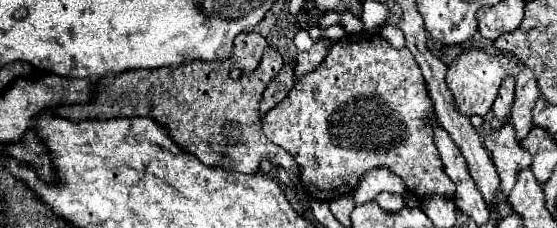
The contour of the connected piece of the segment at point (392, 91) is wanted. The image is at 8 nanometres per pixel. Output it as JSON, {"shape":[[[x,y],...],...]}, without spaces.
{"shape":[[[363,30],[337,40],[313,72],[295,80],[287,98],[263,116],[263,132],[271,142],[295,156],[301,168],[301,180],[311,198],[329,202],[337,196],[351,194],[359,178],[371,168],[389,168],[393,174],[401,176],[407,192],[419,200],[431,194],[453,198],[455,184],[445,174],[433,140],[433,116],[433,102],[413,54],[407,48],[393,48],[379,34]]]}

